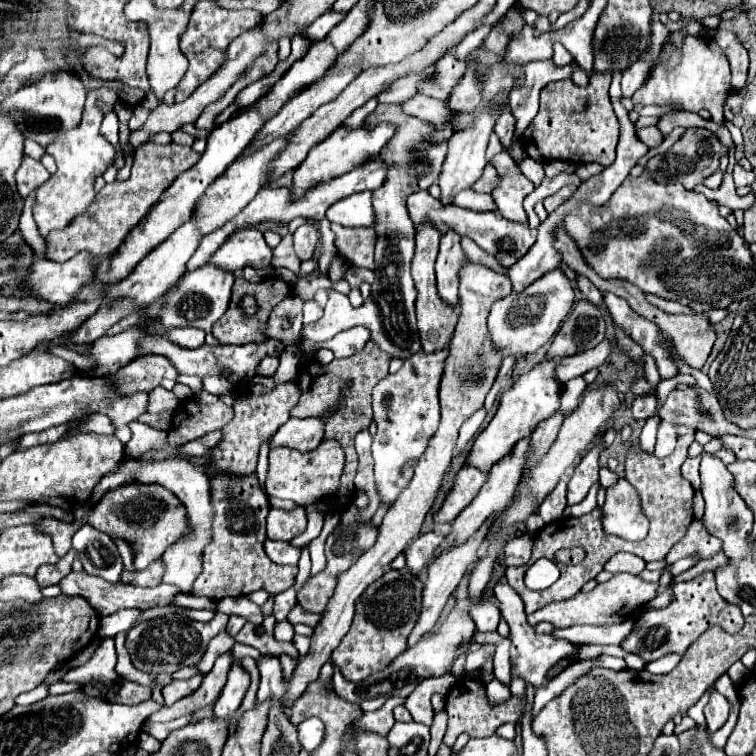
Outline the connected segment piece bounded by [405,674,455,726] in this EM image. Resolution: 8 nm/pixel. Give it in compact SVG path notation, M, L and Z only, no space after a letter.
M447 674L443 678L429 678L429 680L423 680L415 692L405 700L405 708L413 714L413 718L417 722L423 722L427 726L433 724L433 706L431 706L431 696L437 692L437 694L447 694L449 688L455 684L453 676Z

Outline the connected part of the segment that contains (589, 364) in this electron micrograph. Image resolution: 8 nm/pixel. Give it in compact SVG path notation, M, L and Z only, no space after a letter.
M605 338L601 344L597 344L591 350L585 350L585 352L561 358L561 364L557 368L557 380L567 382L571 378L583 376L591 368L599 368L607 360L607 356L611 354L611 350L613 350L613 344Z

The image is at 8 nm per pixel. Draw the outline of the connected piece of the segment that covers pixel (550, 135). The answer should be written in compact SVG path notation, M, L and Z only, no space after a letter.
M593 72L587 88L579 88L573 80L549 82L541 90L541 108L531 126L523 134L525 152L537 162L565 160L565 162L597 162L609 166L615 160L619 142L619 120L609 100L611 72Z

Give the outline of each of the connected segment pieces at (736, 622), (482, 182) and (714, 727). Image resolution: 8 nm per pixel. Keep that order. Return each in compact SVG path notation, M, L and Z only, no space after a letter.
M705 572L695 580L681 582L673 588L673 602L663 610L645 612L633 626L633 632L621 644L627 652L641 654L645 662L653 662L665 654L683 654L709 626L723 626L727 632L739 632L743 626L741 610L731 606L715 590L715 574Z
M487 166L485 174L473 184L473 190L475 192L487 192L487 194L491 194L491 190L495 190L495 186L499 184L499 176L493 174L493 172L495 172L493 166Z
M713 692L709 698L709 704L705 706L705 718L707 718L709 734L717 732L727 722L727 716L729 716L729 702L719 692Z

